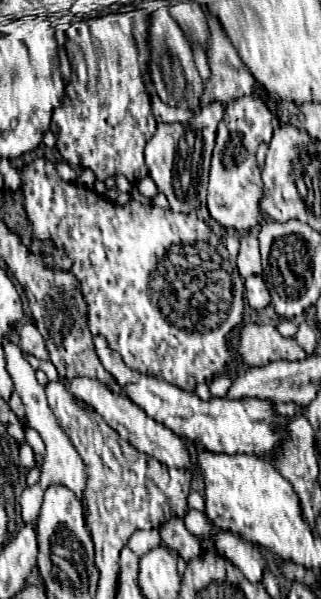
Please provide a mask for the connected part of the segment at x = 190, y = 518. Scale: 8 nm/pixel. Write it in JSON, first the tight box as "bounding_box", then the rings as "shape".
{"bounding_box":[183,509,217,537],"shape":[[[193,509],[189,511],[189,515],[185,515],[183,523],[185,523],[185,527],[187,527],[195,537],[209,537],[211,529],[217,531],[217,529],[211,525],[211,521],[205,517],[205,513],[193,511]]]}

